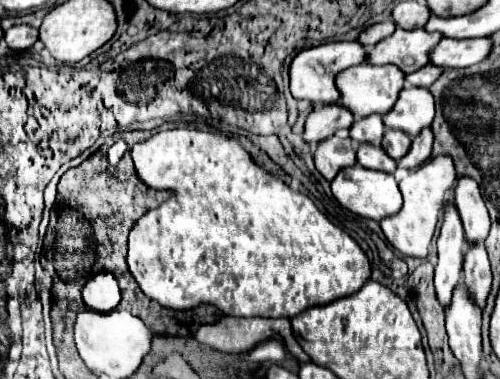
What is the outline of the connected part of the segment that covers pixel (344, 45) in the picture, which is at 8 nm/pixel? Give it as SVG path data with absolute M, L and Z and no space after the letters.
M327 42L315 48L307 48L299 52L291 62L291 94L297 100L309 100L309 102L325 102L333 104L339 100L339 90L335 86L335 76L351 66L357 66L365 62L367 50L359 42Z

